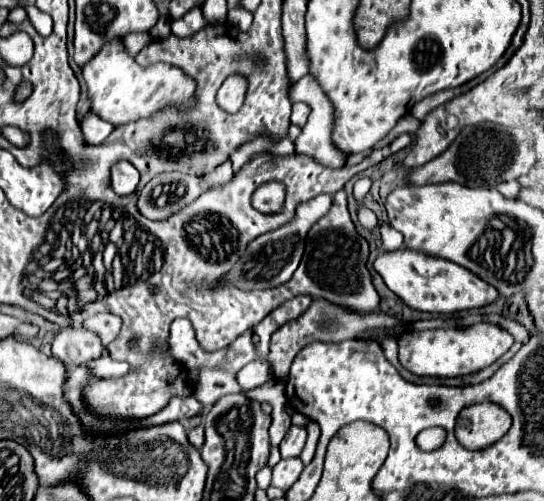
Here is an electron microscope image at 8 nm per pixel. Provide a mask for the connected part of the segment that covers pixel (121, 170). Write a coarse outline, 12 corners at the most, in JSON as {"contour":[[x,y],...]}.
{"contour":[[129,161],[113,165],[111,187],[133,193],[139,173]]}

